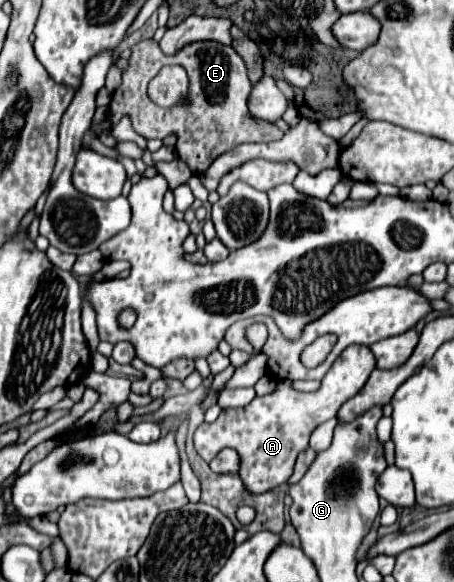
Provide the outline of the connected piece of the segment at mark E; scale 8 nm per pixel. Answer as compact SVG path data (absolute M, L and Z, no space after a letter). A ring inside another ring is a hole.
M144 39L132 47L128 69L122 73L122 85L112 93L108 121L112 127L128 115L132 127L144 139L164 139L170 133L178 137L176 153L192 169L194 175L202 175L216 157L234 149L240 143L264 143L282 139L282 131L274 123L254 119L246 107L250 95L250 79L242 57L228 45L216 41L196 41L182 47L174 55L164 55L156 41ZM164 65L182 65L188 73L188 93L184 103L174 107L158 107L146 93L152 77Z

